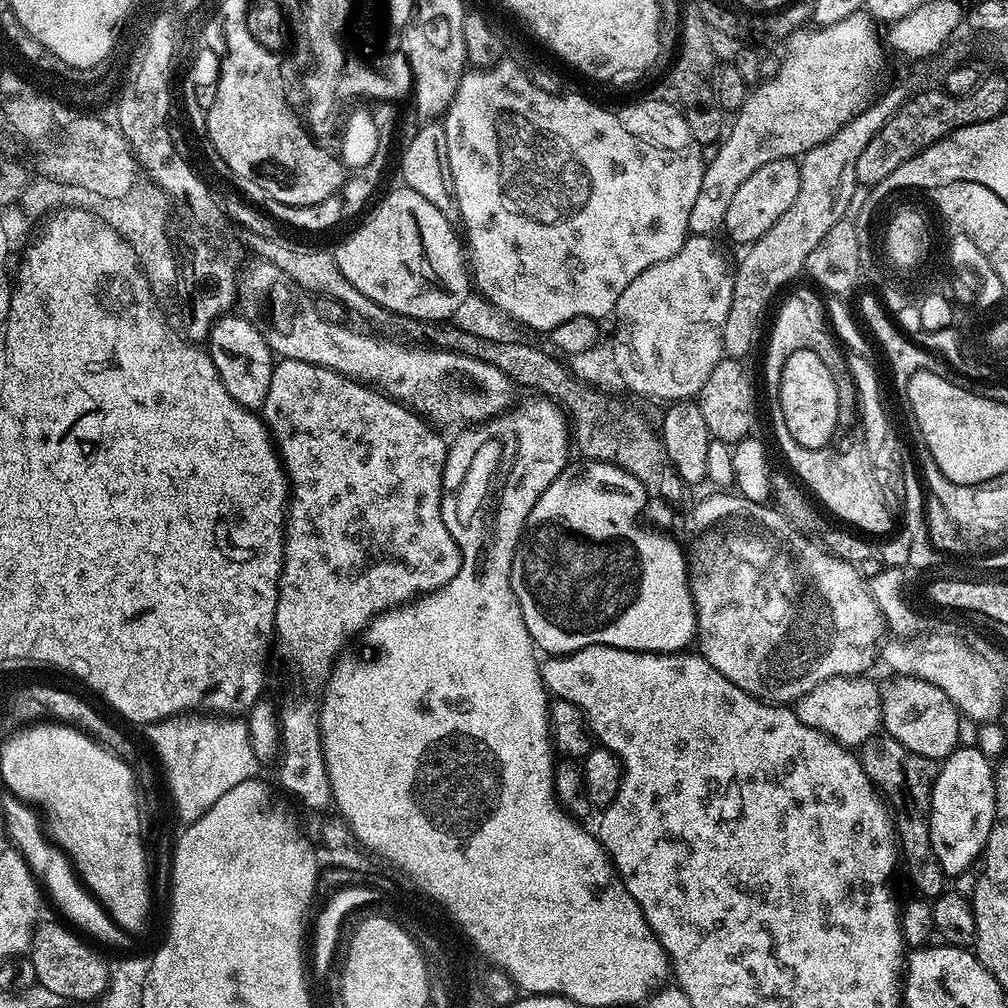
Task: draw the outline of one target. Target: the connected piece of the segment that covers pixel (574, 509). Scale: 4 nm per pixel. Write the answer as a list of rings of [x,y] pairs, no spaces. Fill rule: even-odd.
[[[581,459],[580,464],[569,463],[567,468],[563,468],[546,486],[546,490],[534,502],[530,514],[524,523],[524,532],[516,545],[516,553],[512,559],[512,569],[508,575],[508,581],[512,584],[512,593],[516,596],[516,601],[520,607],[522,618],[526,622],[526,630],[530,634],[533,645],[541,653],[552,656],[566,656],[570,652],[577,652],[586,646],[595,644],[605,644],[615,648],[625,648],[631,652],[678,652],[689,647],[688,643],[693,643],[696,630],[696,616],[692,606],[692,594],[689,587],[690,571],[682,562],[680,545],[675,539],[672,540],[660,530],[653,530],[651,527],[642,525],[636,521],[644,510],[646,493],[638,482],[638,478],[631,476],[626,469],[618,464],[603,464],[601,460]],[[588,540],[600,540],[600,552],[608,556],[608,564],[616,568],[616,576],[588,576]]]

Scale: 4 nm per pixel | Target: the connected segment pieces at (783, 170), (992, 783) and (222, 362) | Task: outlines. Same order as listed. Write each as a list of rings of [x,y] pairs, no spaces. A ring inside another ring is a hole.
[[[795,159],[775,160],[766,162],[766,166],[758,166],[738,190],[734,190],[734,199],[730,201],[730,206],[726,210],[726,222],[723,231],[728,232],[728,236],[736,244],[747,246],[753,244],[778,218],[782,218],[782,213],[794,203],[794,198],[798,194],[800,185],[800,165]]]
[[[960,746],[939,765],[936,780],[932,784],[932,807],[928,809],[930,846],[934,858],[942,866],[945,877],[953,878],[969,871],[972,863],[981,859],[992,824],[996,821],[996,778],[994,764],[976,746]]]
[[[225,314],[212,325],[208,333],[206,351],[226,386],[226,394],[234,398],[243,408],[263,409],[266,390],[270,390],[270,378],[274,367],[274,353],[262,338],[258,329],[245,320],[243,315]]]

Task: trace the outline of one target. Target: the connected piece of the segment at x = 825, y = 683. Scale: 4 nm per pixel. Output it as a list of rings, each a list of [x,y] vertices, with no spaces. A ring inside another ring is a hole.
[[[863,675],[835,676],[818,682],[795,701],[796,717],[806,722],[806,726],[826,734],[831,740],[836,740],[849,750],[864,744],[866,738],[877,735],[882,724],[878,684],[864,679],[868,678]]]

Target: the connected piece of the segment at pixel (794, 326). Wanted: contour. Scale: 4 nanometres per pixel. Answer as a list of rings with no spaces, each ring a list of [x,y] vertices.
[[[792,296],[776,312],[776,321],[772,324],[772,333],[768,336],[768,353],[764,356],[764,372],[762,378],[766,382],[779,385],[780,371],[784,369],[784,360],[791,352],[798,350],[814,350],[822,362],[832,372],[837,386],[843,385],[846,380],[847,362],[845,353],[837,338],[830,331],[829,321],[826,319],[825,309],[812,296]]]

